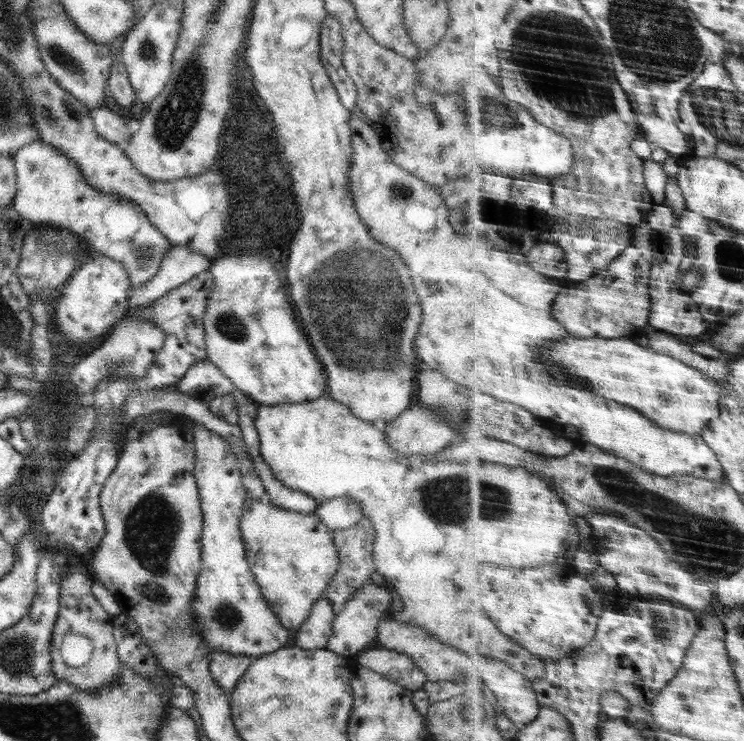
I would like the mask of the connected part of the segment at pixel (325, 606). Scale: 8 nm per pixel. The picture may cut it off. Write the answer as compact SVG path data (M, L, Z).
M322 595L308 615L305 624L298 629L294 646L303 649L326 649L326 643L332 634L332 624L335 620L336 608L326 595Z

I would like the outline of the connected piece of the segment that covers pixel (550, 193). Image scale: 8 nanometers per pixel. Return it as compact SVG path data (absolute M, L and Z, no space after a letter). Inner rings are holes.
M528 174L515 177L510 207L550 210L555 206L555 197L551 178Z

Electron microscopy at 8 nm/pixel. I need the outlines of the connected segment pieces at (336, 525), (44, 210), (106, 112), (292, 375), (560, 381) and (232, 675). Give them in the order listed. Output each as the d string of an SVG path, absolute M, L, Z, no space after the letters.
M350 496L318 502L318 508L314 510L314 514L318 515L332 532L338 529L354 528L363 516L358 500L354 500Z
M42 140L20 148L13 159L18 190L11 207L20 215L34 224L50 222L77 233L90 252L118 262L128 272L131 288L144 286L160 272L162 260L173 244L148 220L136 203L92 188L72 157Z
M102 106L89 111L95 130L100 138L107 142L123 146L131 138L130 130L121 115Z
M232 254L232 256L224 256L220 260L216 260L214 264L210 265L210 272L214 278L214 287L206 299L206 311L204 311L203 325L205 330L205 346L207 353L207 361L209 364L215 365L219 370L228 378L232 384L234 384L238 390L242 390L252 400L254 400L258 406L275 406L278 404L299 404L309 400L314 400L326 395L327 381L323 371L323 365L316 360L316 355L312 352L302 328L298 328L296 324L296 314L294 314L295 308L292 308L292 304L288 302L288 292L284 290L284 282L280 280L280 273L274 267L272 259L268 256L260 256L254 254Z
M350 116L348 125L352 127L354 151L350 170L354 207L362 223L368 225L372 237L396 249L406 261L406 265L410 266L410 276L414 280L416 292L420 296L418 302L424 312L420 332L414 340L416 356L420 356L422 362L438 370L455 384L473 391L482 390L496 398L514 402L549 423L562 425L578 446L593 444L608 449L662 476L696 475L715 482L727 478L718 453L708 445L703 435L695 436L655 424L651 418L632 406L588 391L583 380L574 372L563 370L558 367L559 364L549 366L547 358L543 356L545 347L556 345L560 340L574 335L554 316L556 298L564 287L562 281L532 268L528 257L518 249L517 254L504 254L508 256L508 262L502 262L502 256L498 266L492 252L486 250L486 242L482 238L474 240L468 234L455 230L455 215L445 205L438 189L430 187L424 180L412 176L410 172L392 162L381 148L380 136L366 120Z
M220 650L209 652L209 670L214 676L214 682L229 696L236 688L240 676L244 676L246 668L252 664L253 658L244 654L228 654Z

